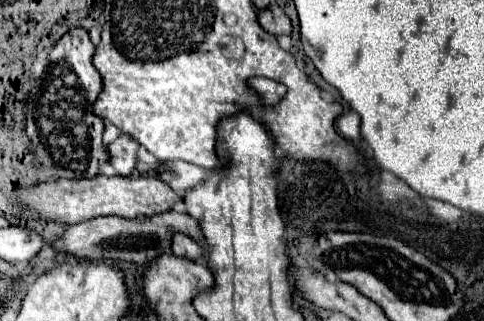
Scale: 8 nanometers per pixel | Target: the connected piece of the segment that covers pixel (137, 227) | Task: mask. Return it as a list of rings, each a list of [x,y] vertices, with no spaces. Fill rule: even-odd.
[[[161,213],[153,217],[139,217],[139,219],[119,219],[119,217],[99,217],[89,219],[79,225],[71,225],[61,239],[55,241],[55,249],[61,253],[67,253],[77,259],[95,259],[95,261],[133,261],[133,263],[149,263],[157,259],[159,255],[171,251],[171,231],[183,231],[185,235],[191,235],[199,245],[203,245],[203,239],[199,239],[199,223],[191,219],[187,213]]]

